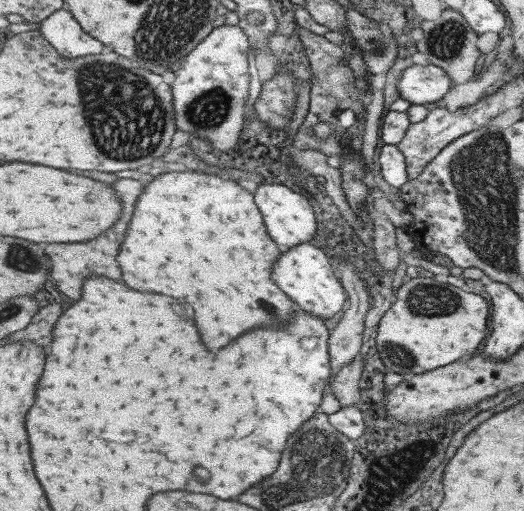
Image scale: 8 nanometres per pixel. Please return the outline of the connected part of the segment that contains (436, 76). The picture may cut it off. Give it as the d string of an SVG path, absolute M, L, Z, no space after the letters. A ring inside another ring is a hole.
M410 65L402 70L396 90L400 99L410 105L422 105L445 99L451 90L448 76L434 65Z

